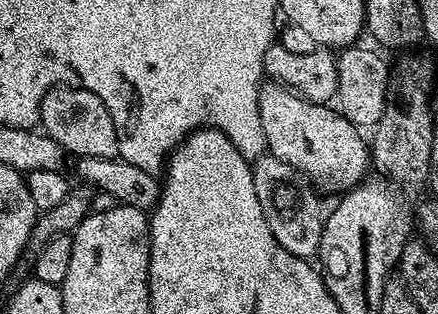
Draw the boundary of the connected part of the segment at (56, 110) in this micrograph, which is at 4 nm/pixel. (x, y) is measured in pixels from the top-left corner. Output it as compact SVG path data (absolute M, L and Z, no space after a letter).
M56 85L41 99L38 124L42 132L48 133L68 154L75 153L76 158L109 159L119 156L119 140L113 119L105 103L101 103L101 99L97 99L97 95L88 89L75 85Z

